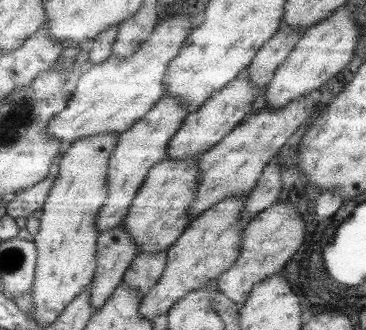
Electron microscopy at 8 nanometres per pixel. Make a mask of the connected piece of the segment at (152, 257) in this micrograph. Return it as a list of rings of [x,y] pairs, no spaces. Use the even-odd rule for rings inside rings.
[[[168,250],[159,253],[143,253],[131,263],[130,269],[126,271],[121,285],[129,285],[141,295],[147,295],[152,287],[157,285],[163,275],[166,266]]]

